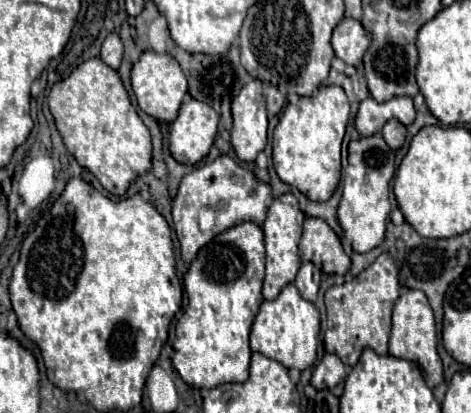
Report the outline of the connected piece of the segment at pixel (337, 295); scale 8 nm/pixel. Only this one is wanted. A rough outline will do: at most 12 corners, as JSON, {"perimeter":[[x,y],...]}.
{"perimeter":[[388,253],[326,291],[324,347],[388,353],[400,297]]}

